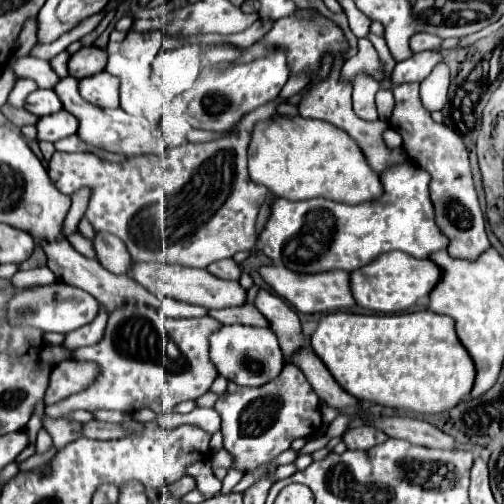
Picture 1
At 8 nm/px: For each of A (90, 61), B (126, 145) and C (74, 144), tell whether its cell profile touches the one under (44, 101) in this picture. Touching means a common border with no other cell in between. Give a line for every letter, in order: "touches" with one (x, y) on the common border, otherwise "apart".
A: apart
B: touches (60, 98)
C: apart

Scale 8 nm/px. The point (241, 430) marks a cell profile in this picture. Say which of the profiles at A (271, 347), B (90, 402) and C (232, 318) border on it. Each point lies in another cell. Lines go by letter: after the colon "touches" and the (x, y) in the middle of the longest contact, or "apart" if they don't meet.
A: touches (258, 386)
B: touches (203, 394)
C: apart

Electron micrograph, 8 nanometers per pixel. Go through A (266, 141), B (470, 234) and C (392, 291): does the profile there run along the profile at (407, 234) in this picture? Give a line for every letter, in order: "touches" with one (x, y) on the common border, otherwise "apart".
A: touches (337, 200)
B: touches (432, 202)
C: touches (389, 252)

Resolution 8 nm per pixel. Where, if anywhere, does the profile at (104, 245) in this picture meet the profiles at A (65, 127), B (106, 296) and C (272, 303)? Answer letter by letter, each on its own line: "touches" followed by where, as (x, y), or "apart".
A: apart
B: touches (109, 270)
C: apart

